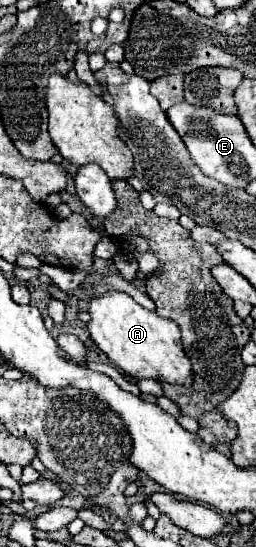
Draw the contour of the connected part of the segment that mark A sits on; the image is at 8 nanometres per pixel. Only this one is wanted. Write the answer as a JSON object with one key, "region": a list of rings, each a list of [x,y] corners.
{"region":[[[124,292],[94,294],[88,300],[90,322],[86,324],[90,340],[132,378],[154,378],[172,384],[192,382],[192,366],[180,342],[180,328],[170,318],[160,318],[156,312],[142,308]]]}

